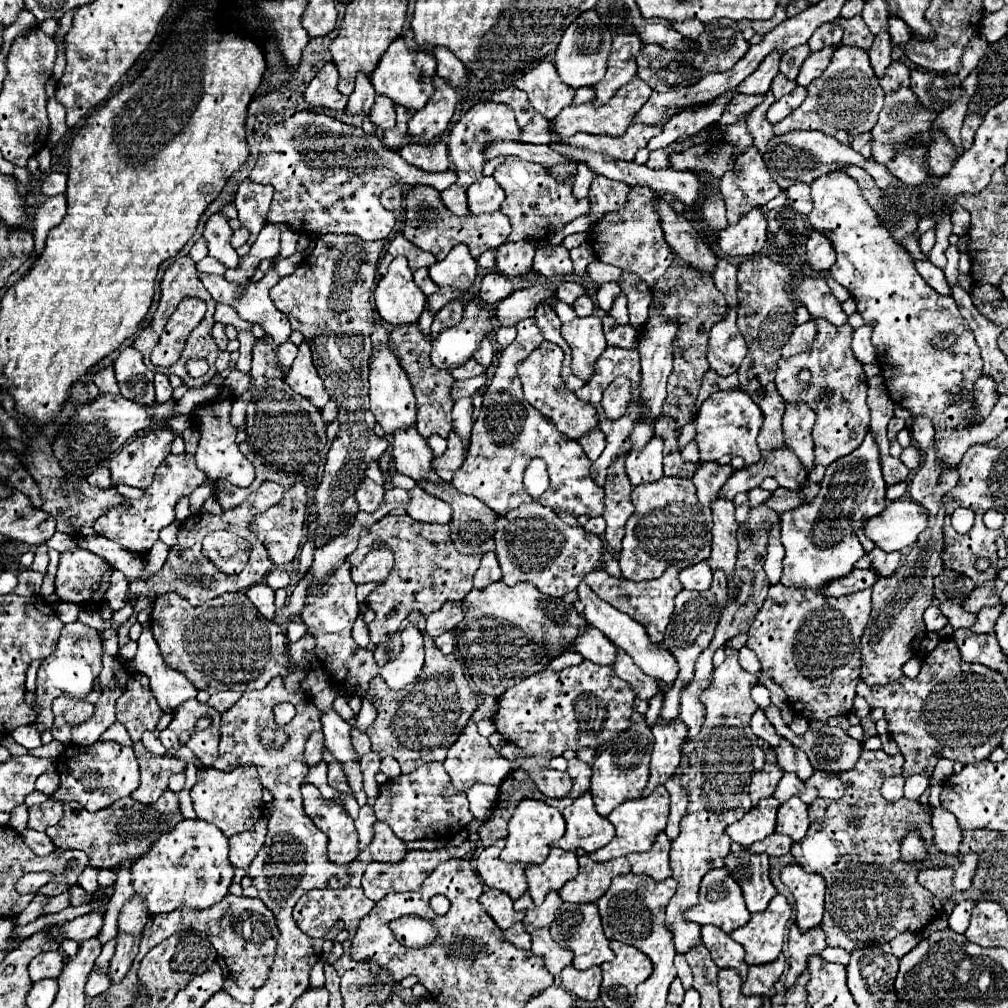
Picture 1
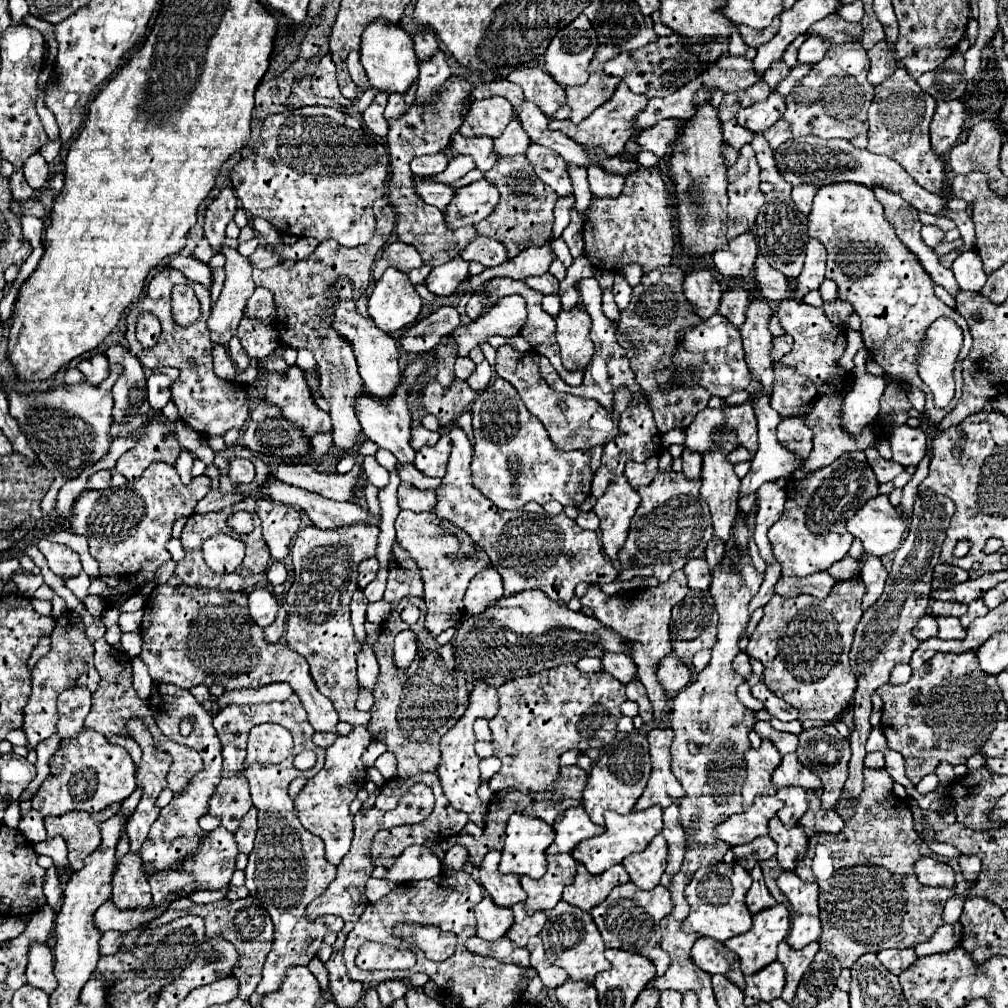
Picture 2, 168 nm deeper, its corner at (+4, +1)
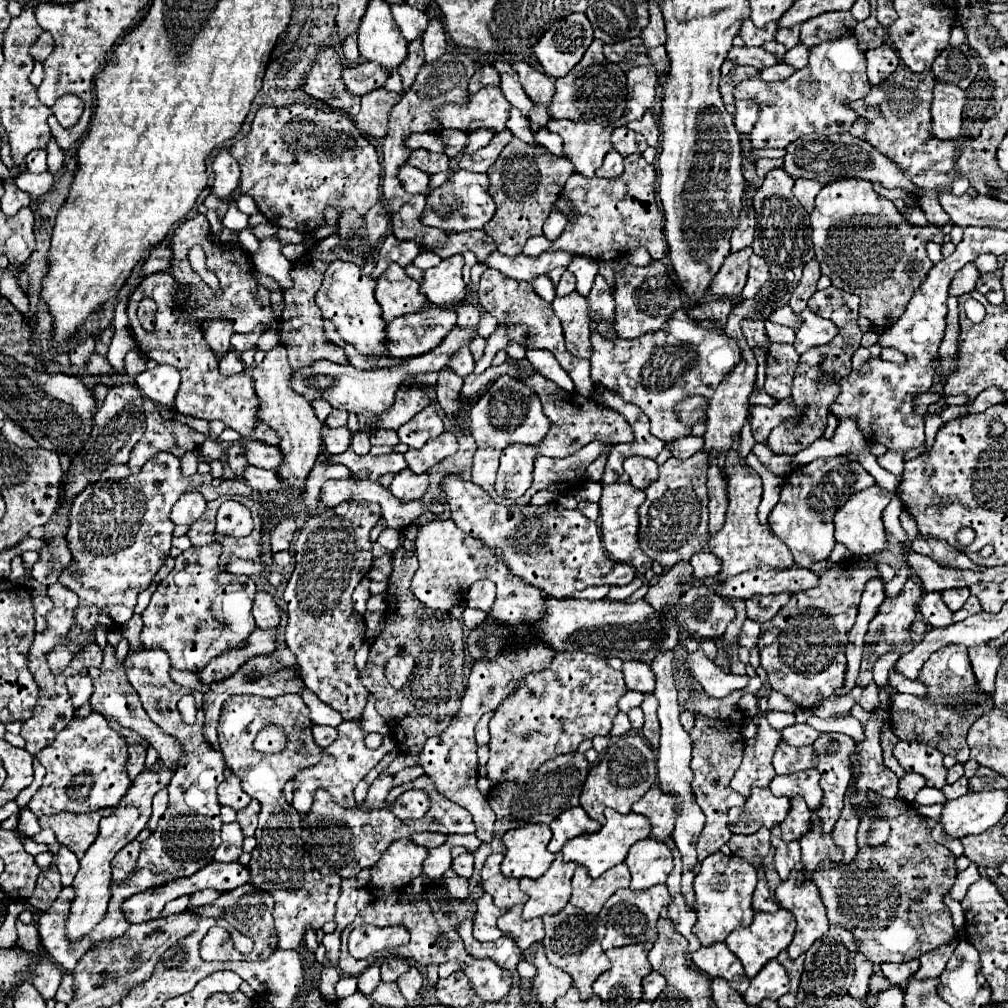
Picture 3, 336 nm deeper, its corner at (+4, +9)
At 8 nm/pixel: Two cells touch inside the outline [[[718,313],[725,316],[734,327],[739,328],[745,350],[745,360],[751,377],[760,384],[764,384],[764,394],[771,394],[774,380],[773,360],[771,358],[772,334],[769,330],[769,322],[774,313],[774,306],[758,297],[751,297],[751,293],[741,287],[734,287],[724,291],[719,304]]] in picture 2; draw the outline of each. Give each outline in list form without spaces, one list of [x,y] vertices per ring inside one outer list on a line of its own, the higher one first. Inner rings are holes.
[[[734,287],[731,290],[724,291],[718,313],[725,316],[734,327],[740,329],[746,319],[750,298],[751,293],[745,292],[741,287]]]
[[[751,297],[740,335],[745,350],[745,360],[751,377],[764,384],[764,394],[771,394],[774,380],[773,360],[771,358],[772,334],[769,322],[774,306],[758,297]]]

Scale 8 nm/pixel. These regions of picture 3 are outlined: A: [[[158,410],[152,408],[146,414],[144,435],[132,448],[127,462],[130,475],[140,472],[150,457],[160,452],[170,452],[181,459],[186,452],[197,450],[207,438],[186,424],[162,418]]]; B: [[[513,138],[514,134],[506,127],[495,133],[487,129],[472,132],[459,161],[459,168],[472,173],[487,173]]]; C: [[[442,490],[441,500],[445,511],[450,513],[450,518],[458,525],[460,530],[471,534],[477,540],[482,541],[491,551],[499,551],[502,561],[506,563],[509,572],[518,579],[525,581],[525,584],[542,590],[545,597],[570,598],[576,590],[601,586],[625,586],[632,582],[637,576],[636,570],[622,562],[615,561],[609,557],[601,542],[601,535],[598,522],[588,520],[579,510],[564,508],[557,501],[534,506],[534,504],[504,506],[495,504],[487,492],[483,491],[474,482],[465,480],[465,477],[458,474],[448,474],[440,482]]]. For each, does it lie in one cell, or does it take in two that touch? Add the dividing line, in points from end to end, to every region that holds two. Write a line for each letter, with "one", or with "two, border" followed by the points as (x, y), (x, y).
A: one
B: two, border (494, 133), (486, 145), (473, 152), (464, 152)
C: one

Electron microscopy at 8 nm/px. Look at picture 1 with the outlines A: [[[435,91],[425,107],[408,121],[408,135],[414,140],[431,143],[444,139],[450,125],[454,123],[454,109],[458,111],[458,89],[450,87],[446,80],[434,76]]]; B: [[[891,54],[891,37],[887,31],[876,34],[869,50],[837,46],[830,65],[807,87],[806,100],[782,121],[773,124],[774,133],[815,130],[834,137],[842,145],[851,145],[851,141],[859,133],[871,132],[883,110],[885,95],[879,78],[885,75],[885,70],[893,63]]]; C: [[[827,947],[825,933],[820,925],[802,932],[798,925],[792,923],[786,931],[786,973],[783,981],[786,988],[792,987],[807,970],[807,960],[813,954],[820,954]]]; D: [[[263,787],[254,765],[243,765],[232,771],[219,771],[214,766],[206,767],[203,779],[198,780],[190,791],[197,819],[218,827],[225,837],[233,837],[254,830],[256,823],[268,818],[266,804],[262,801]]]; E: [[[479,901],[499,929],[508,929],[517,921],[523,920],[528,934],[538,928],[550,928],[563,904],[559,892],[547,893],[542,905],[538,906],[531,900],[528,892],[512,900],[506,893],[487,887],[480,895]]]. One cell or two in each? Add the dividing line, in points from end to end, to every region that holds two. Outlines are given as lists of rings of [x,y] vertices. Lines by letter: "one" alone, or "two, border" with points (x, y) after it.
A: one
B: two, border (867, 50), (871, 69), (879, 77)
C: one
D: one
E: two, border (513, 900), (512, 906), (516, 910), (521, 909), (524, 912), (523, 920)

